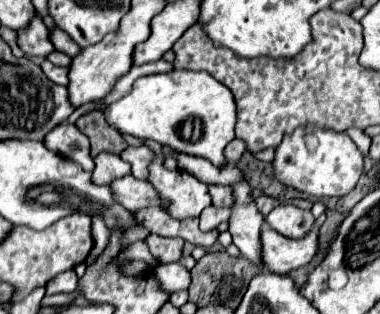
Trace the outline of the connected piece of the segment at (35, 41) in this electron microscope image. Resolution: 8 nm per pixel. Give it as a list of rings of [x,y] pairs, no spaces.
[[[39,16],[31,18],[31,24],[23,30],[17,30],[17,46],[23,50],[25,56],[47,56],[55,48],[49,40],[49,28],[41,22]]]

